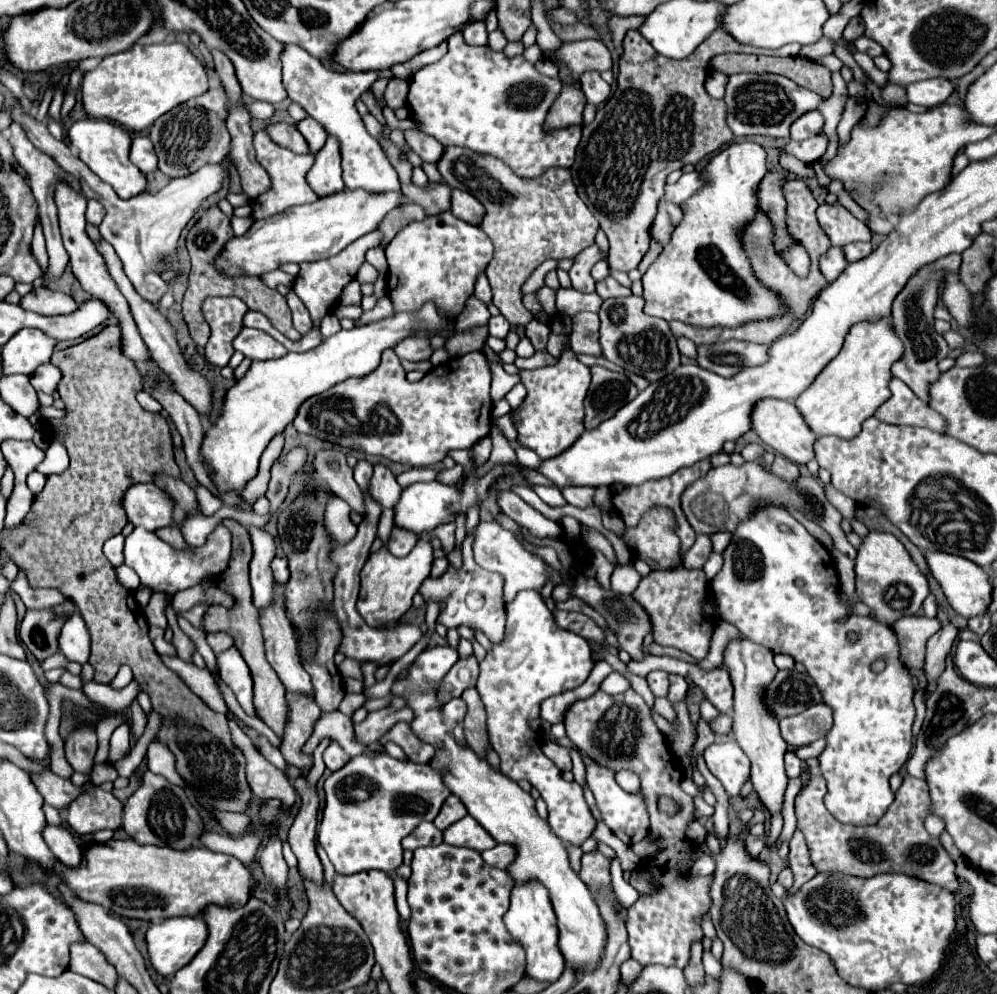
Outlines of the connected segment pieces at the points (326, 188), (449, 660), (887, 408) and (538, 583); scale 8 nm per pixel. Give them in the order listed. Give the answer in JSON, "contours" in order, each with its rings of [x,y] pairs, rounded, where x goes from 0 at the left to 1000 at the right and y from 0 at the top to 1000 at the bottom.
{"contours":[[[[329,138],[327,146],[317,156],[317,164],[309,172],[307,182],[319,198],[327,198],[345,190],[343,170],[341,170],[341,152],[335,138]]],[[[445,649],[445,651],[433,651],[433,653],[425,653],[419,663],[413,667],[411,671],[411,679],[409,683],[405,685],[397,685],[393,689],[393,697],[395,699],[403,699],[407,701],[409,709],[415,713],[415,725],[411,727],[413,735],[425,745],[425,747],[431,747],[433,752],[439,752],[441,749],[441,741],[445,741],[445,737],[449,735],[449,731],[445,729],[443,725],[443,709],[439,707],[437,703],[437,691],[439,691],[439,685],[449,677],[449,673],[459,665],[459,655],[451,649]]],[[[895,379],[893,383],[893,401],[879,411],[877,420],[885,426],[895,428],[919,428],[919,430],[931,430],[939,436],[947,436],[947,420],[943,420],[937,411],[933,411],[929,405],[923,403],[915,395],[907,383]]],[[[497,524],[491,526],[479,526],[479,530],[475,532],[475,562],[481,570],[485,570],[487,574],[497,574],[506,580],[506,607],[514,605],[518,601],[520,595],[524,593],[536,593],[542,595],[550,585],[558,589],[564,589],[568,582],[564,580],[562,574],[558,574],[554,568],[550,568],[544,560],[532,556],[512,534],[504,532]]]]}

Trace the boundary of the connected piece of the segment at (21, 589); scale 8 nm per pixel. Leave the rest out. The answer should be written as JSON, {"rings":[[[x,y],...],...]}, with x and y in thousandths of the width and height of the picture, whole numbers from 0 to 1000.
{"rings":[[[19,571],[16,585],[12,587],[12,593],[20,599],[20,603],[24,605],[24,609],[28,613],[52,611],[52,609],[60,609],[66,605],[66,601],[58,593],[32,593],[25,575],[21,571]]]}

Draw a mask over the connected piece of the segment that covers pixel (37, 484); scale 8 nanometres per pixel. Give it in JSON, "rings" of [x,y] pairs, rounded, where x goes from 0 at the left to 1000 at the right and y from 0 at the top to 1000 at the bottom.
{"rings":[[[32,474],[32,476],[28,478],[28,490],[30,490],[30,494],[32,494],[34,498],[42,494],[44,486],[46,486],[46,478],[42,478],[42,476],[38,476],[38,474]]]}

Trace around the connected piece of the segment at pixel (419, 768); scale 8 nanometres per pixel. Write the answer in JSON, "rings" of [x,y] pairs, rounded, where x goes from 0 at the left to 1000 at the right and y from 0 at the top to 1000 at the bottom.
{"rings":[[[389,758],[379,762],[359,760],[325,786],[327,810],[319,830],[321,850],[329,858],[339,880],[369,874],[395,876],[403,870],[403,844],[423,826],[435,826],[443,808],[451,800],[443,782],[429,772],[413,766],[393,764]]]}

